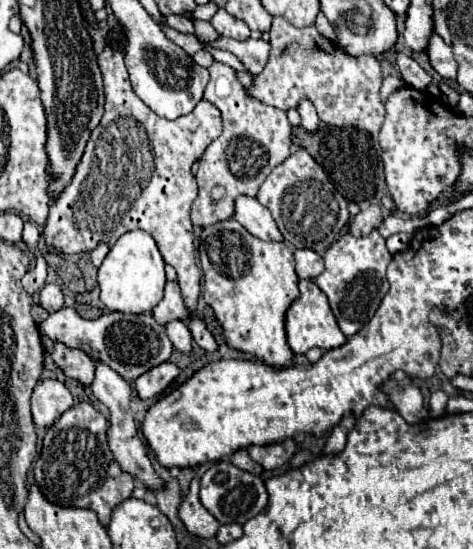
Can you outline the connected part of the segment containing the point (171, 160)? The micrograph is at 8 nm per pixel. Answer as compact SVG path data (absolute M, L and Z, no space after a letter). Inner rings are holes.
M107 46L99 54L99 68L105 82L105 114L97 126L97 134L91 134L85 154L75 170L71 184L63 190L55 204L51 204L47 224L43 228L43 240L51 252L56 254L79 254L91 252L99 242L113 246L119 236L129 230L145 230L163 252L163 260L177 270L177 280L191 314L197 310L199 298L199 268L195 264L195 246L193 246L193 224L189 218L191 204L197 196L197 182L191 174L191 166L205 148L219 136L223 130L221 112L208 102L201 100L193 112L179 116L177 120L165 120L157 116L143 100L133 92L127 68L123 62L125 52L119 48Z

